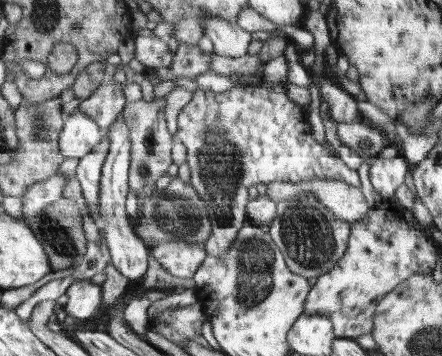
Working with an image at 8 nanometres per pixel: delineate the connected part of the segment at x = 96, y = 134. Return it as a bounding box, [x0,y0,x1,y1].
[59,109,106,160]

